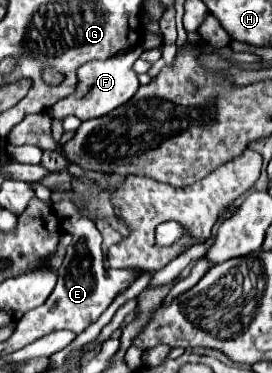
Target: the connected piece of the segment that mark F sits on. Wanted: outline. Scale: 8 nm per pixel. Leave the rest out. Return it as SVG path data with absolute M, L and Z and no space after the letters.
M134 46L134 49L126 49L114 57L108 59L96 59L96 61L88 61L84 63L76 73L78 73L78 91L74 95L70 95L68 99L58 101L54 107L50 107L50 115L56 119L64 119L66 115L76 115L78 119L86 121L92 117L102 117L106 113L110 113L112 109L120 107L122 103L126 103L140 87L136 73L132 69L134 61L139 59L144 49Z

